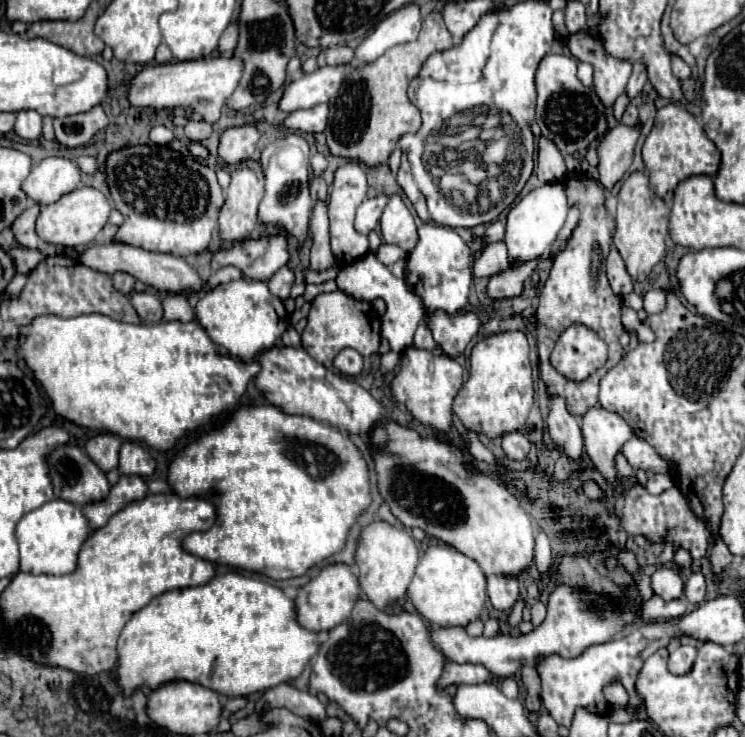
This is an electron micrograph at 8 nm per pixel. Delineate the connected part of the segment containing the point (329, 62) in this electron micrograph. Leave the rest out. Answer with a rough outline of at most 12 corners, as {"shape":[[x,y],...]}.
{"shape":[[349,46],[321,50],[317,64],[335,66],[355,60]]}

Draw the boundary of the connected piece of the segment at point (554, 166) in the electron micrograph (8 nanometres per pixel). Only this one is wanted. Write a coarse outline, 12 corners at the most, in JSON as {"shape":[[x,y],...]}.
{"shape":[[543,134],[535,174],[543,184],[567,176],[559,148]]}

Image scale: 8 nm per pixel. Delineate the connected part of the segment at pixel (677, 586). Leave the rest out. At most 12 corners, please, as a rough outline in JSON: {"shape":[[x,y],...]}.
{"shape":[[671,568],[651,576],[653,592],[663,600],[683,596],[683,580]]}

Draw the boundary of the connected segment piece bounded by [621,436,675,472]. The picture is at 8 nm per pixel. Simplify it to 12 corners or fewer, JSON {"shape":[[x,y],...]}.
{"shape":[[637,436],[621,454],[633,470],[673,472],[673,462],[659,456]]}

